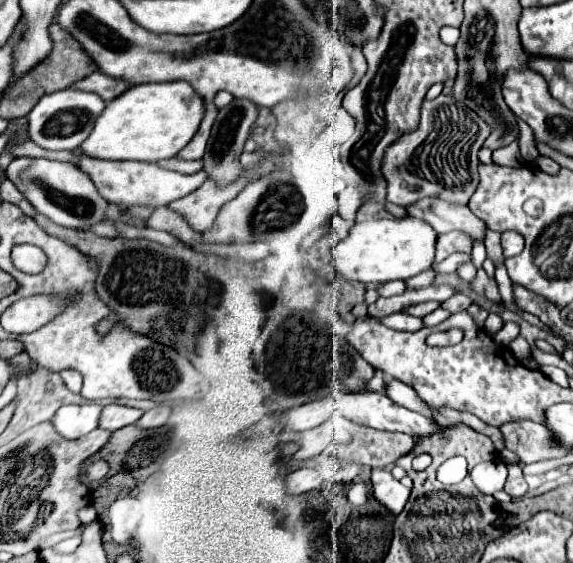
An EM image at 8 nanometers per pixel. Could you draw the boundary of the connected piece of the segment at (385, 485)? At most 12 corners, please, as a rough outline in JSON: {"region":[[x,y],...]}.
{"region":[[383,468],[371,474],[373,498],[399,514],[409,488]]}

